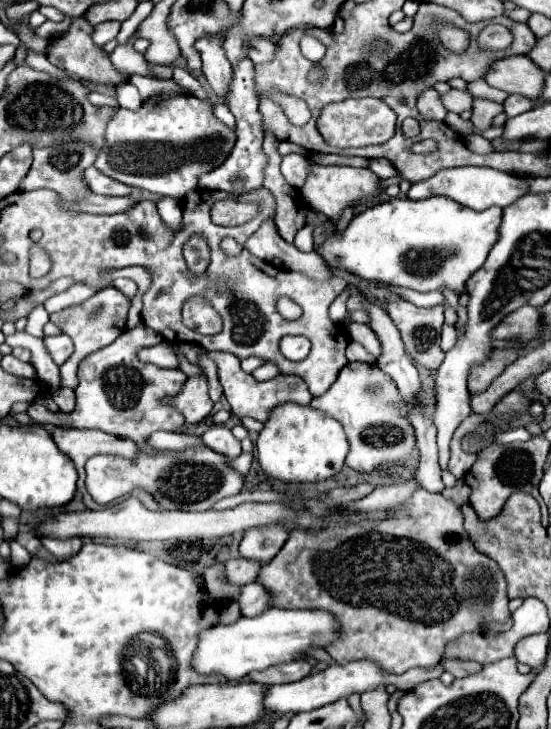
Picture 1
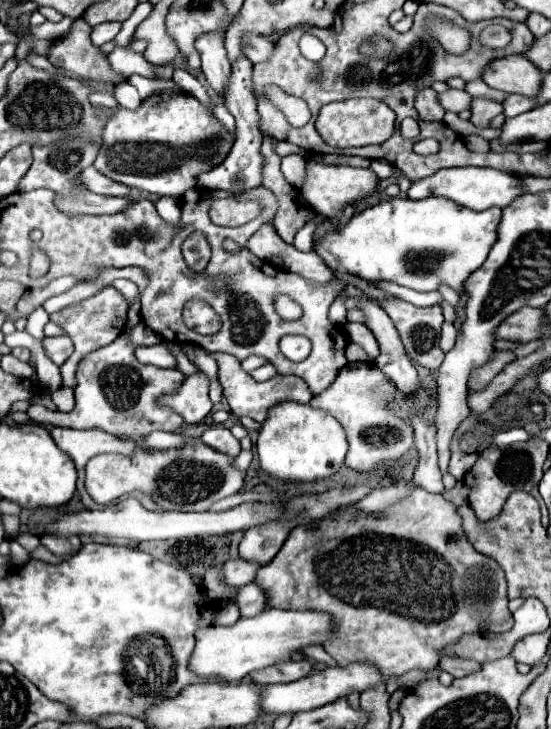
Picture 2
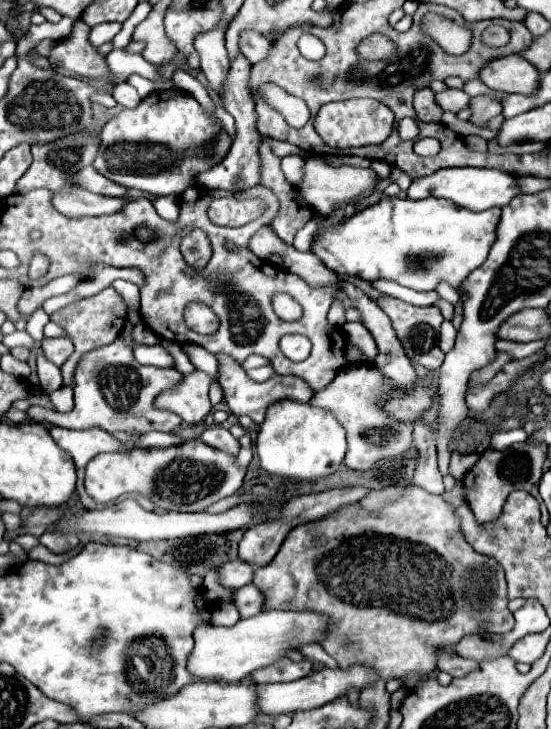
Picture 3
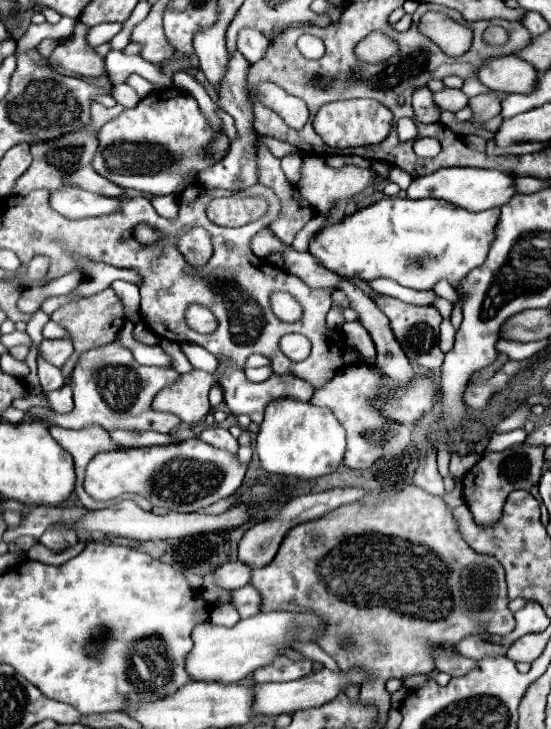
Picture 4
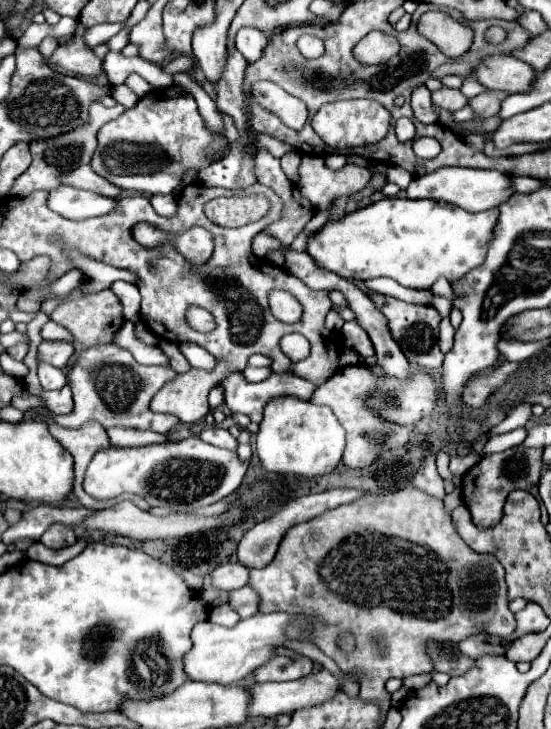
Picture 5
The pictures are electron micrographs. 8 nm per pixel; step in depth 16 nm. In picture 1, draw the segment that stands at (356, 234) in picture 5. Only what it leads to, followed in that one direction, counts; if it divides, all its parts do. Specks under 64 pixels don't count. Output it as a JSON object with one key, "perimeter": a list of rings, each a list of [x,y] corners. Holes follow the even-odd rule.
{"perimeter":[[[432,196],[426,200],[410,200],[410,198],[392,198],[388,202],[380,202],[362,214],[354,216],[342,236],[332,234],[324,246],[318,250],[324,260],[334,266],[358,274],[366,280],[392,284],[398,288],[408,288],[416,292],[430,292],[448,288],[456,294],[466,290],[468,278],[482,268],[490,248],[498,240],[498,228],[502,222],[502,212],[498,206],[476,212],[462,204],[456,204],[444,196]]]}

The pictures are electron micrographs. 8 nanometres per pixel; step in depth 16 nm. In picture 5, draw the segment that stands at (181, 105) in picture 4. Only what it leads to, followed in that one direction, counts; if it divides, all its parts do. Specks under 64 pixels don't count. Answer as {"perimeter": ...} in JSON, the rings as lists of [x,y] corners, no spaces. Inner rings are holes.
{"perimeter":[[[178,86],[160,88],[144,96],[134,108],[124,110],[116,120],[104,124],[98,132],[98,148],[92,170],[108,182],[146,194],[176,194],[184,188],[188,170],[202,170],[222,158],[228,140],[206,128],[196,100]]]}

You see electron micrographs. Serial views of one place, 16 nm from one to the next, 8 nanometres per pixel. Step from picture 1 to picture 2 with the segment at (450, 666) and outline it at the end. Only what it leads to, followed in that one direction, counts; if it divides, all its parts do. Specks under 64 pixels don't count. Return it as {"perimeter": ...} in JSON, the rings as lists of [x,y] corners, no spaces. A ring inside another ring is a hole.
{"perimeter":[[[442,656],[440,666],[444,672],[450,672],[454,678],[462,678],[480,670],[480,664],[474,660],[462,660],[462,658],[450,658],[450,656]]]}

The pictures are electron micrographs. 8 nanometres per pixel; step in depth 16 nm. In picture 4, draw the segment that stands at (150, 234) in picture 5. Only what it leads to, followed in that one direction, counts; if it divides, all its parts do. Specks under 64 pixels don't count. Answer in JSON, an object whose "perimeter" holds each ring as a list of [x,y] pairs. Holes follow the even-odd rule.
{"perimeter":[[[140,224],[136,228],[136,240],[140,240],[142,244],[152,244],[154,240],[160,240],[160,234],[154,232],[152,228],[148,228],[146,224]]]}

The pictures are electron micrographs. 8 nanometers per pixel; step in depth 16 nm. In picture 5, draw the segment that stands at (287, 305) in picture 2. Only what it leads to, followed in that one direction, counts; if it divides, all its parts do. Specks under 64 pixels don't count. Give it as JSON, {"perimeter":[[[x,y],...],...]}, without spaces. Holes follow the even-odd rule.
{"perimeter":[[[274,290],[272,292],[270,308],[272,308],[272,314],[282,322],[296,322],[302,316],[300,302],[292,294],[282,292],[282,290]]]}

